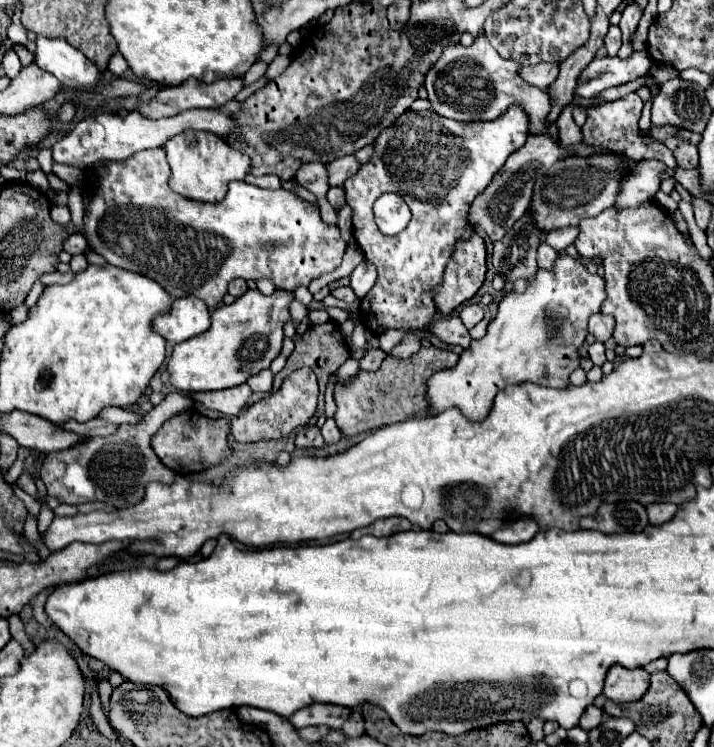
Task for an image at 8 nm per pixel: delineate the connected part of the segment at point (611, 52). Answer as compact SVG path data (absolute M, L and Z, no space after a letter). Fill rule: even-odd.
M610 26L608 34L606 34L606 40L604 40L604 46L608 50L608 56L616 56L618 50L620 50L620 44L622 44L620 28L618 26Z

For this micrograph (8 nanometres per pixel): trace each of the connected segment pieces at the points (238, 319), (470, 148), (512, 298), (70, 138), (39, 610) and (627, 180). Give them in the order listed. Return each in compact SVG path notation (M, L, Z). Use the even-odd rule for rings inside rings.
M276 288L272 296L264 296L258 290L248 290L230 306L216 308L210 318L212 324L204 334L174 346L166 366L170 372L170 382L180 392L224 390L240 386L250 376L268 368L282 350L282 330L290 318L288 306L292 300L294 294L280 288Z
M512 106L504 116L492 122L456 122L438 116L434 110L406 110L390 128L380 132L378 140L374 142L374 156L370 158L370 162L362 164L360 170L344 182L346 202L354 210L354 238L360 244L366 260L370 260L378 268L378 280L374 288L366 294L366 298L360 300L360 318L366 322L364 326L368 326L376 336L384 334L390 328L426 328L434 320L436 304L432 298L432 288L442 284L442 274L456 248L456 242L466 240L476 232L474 228L466 228L470 204L474 202L478 192L484 192L486 184L490 184L498 168L504 166L506 158L516 152L526 142L526 138L528 116L520 106ZM386 192L400 194L412 212L412 220L396 236L382 234L372 214L374 200Z
M568 254L558 256L554 268L550 270L538 270L536 278L528 282L526 292L522 294L508 294L500 304L498 304L498 314L496 318L488 324L488 332L482 340L472 340L470 348L460 354L460 360L454 368L446 368L442 372L436 372L430 378L430 384L426 388L426 400L430 400L430 410L428 414L438 414L446 408L460 408L460 412L470 418L472 422L482 422L490 410L494 396L504 390L506 386L514 384L524 384L524 382L534 382L542 386L552 386L552 388L566 388L570 386L570 374L580 366L580 346L586 340L586 324L590 314L600 312L602 302L606 300L604 292L604 278L598 274L590 274L578 260L570 258ZM554 314L562 320L560 328L554 328L548 324L546 316Z
M186 110L170 118L160 120L146 120L138 112L130 112L128 116L118 114L92 114L78 122L64 138L60 138L52 148L52 160L58 164L70 164L76 168L90 168L96 162L102 160L126 160L134 152L146 150L146 148L158 148L164 146L166 140L176 136L182 130L204 130L214 132L218 136L226 136L234 128L234 120L228 114L222 114L218 110Z
M54 586L46 588L46 590L40 592L40 594L38 594L32 601L34 617L37 620L37 622L40 625L44 626L46 629L49 629L52 623L51 621L49 621L49 618L44 611L44 604L46 602L48 594L50 594L52 590L54 590Z
M660 160L638 162L638 168L630 168L622 178L622 192L618 192L614 208L638 208L642 202L652 202L654 194L660 190L660 174L666 170Z

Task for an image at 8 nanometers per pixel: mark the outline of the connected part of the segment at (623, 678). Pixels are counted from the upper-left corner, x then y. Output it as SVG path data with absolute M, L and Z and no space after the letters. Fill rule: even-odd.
M616 664L606 674L604 696L612 702L634 702L644 696L648 686L650 686L650 674L644 668L628 670Z

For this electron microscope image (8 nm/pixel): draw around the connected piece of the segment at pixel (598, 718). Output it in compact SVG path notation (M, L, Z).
M588 706L580 718L580 728L582 730L592 730L594 726L598 726L602 722L602 710L596 706Z

